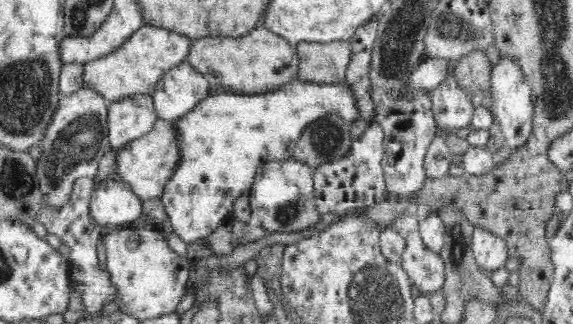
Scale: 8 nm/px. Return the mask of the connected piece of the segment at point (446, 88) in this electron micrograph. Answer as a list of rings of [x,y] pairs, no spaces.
[[[450,74],[430,94],[435,118],[439,128],[451,129],[471,127],[476,110],[467,93],[457,87],[457,82]]]

